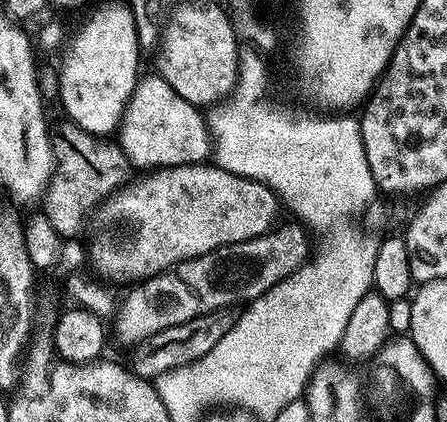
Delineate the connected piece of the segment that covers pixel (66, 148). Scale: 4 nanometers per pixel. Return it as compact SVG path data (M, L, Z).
M65 120L62 123L62 126L58 130L54 129L51 134L55 169L43 195L43 203L45 202L43 212L51 228L55 228L55 232L65 239L72 234L80 235L90 211L106 195L125 184L130 177L131 163L125 159L125 153L121 151L116 141L105 136L98 137L75 125L74 122Z

